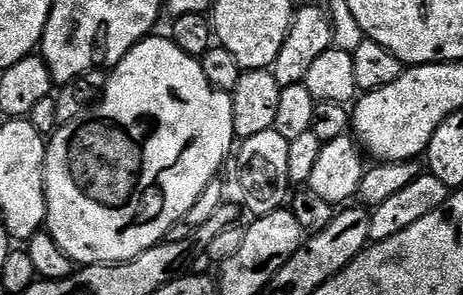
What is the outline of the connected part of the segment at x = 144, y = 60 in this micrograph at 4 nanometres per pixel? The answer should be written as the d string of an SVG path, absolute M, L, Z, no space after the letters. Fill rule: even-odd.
M151 36L143 38L120 60L108 74L110 79L104 82L100 90L100 97L95 105L91 106L85 114L73 118L71 122L59 125L49 139L46 148L46 224L45 229L60 244L60 248L76 264L82 266L101 266L103 264L117 264L131 262L140 252L158 245L165 239L168 228L176 224L200 200L200 192L208 188L208 184L219 177L218 169L227 165L228 155L235 145L234 125L232 124L232 104L229 93L217 90L208 84L208 76L204 76L201 61L176 48L176 44L168 36Z

